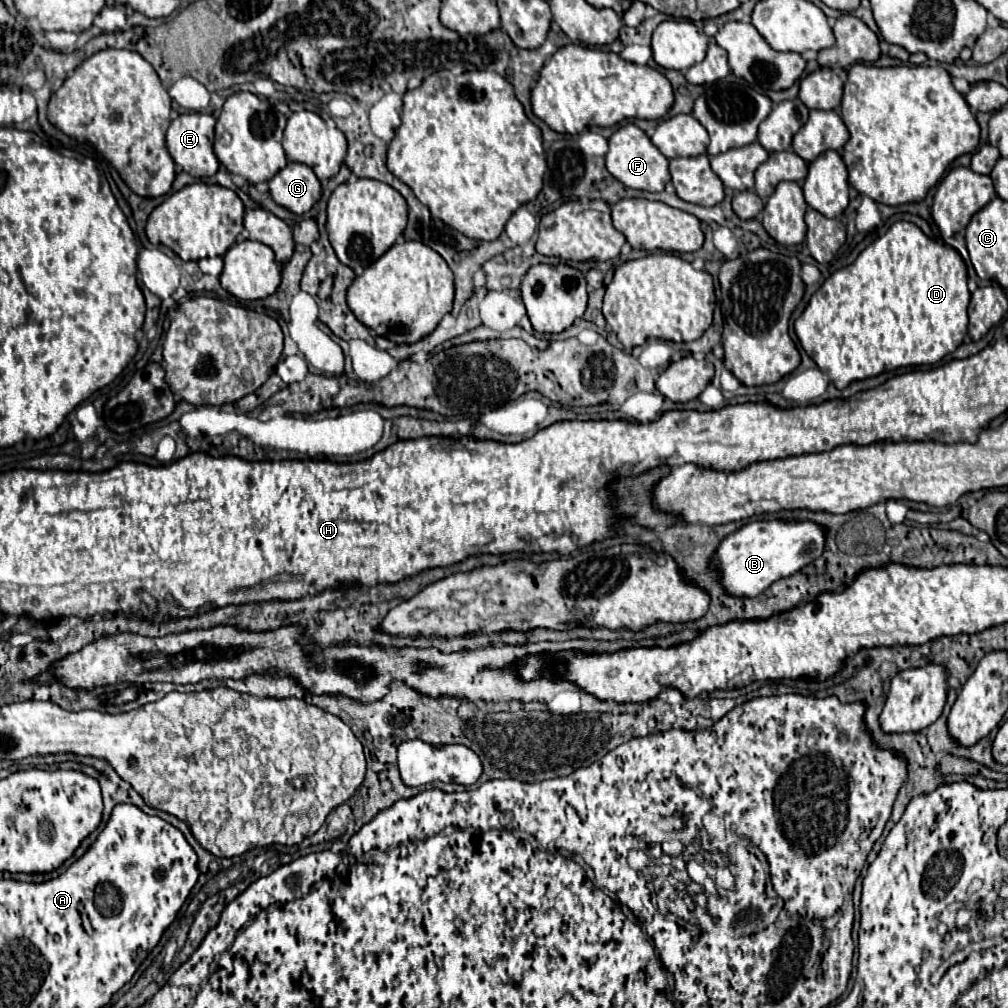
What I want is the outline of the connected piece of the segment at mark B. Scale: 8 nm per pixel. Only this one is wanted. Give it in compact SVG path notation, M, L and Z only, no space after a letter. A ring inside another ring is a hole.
M755 520L729 534L717 548L713 562L721 568L721 582L733 596L757 596L773 582L797 574L825 550L825 526L809 520Z

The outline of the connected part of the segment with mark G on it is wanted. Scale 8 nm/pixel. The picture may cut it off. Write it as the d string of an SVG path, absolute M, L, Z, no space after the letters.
M289 162L269 180L269 192L279 206L295 214L305 214L319 202L321 184L309 166Z

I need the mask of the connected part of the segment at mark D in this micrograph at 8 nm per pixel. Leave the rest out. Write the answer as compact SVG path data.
M895 222L881 238L877 238L875 242L871 242L853 264L837 270L835 274L831 274L821 288L811 296L809 304L805 306L803 314L795 320L795 334L803 346L803 350L807 352L809 358L815 360L815 364L819 366L819 370L823 374L827 374L831 378L831 382L843 390L847 388L851 382L855 380L865 380L865 378L873 378L879 376L883 372L891 372L895 368L903 368L903 366L929 366L939 362L945 354L953 352L965 338L967 334L967 306L969 306L969 290L967 290L967 268L965 262L961 258L961 254L951 248L942 241L930 238L923 234L923 230L919 226L915 226L913 222Z

